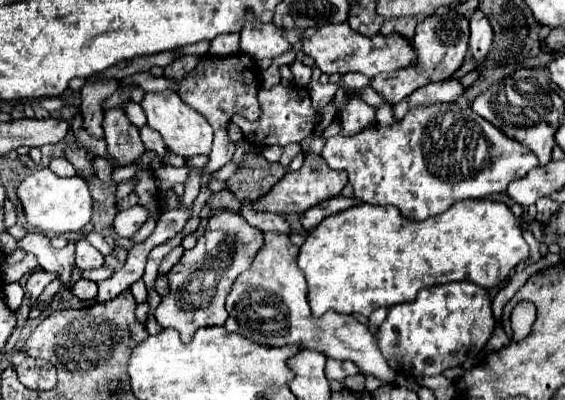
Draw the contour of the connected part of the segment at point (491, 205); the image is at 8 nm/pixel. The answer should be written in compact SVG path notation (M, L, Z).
M461 200L455 202L443 214L427 218L423 222L405 220L395 206L369 206L357 204L335 216L327 216L317 228L313 228L303 246L299 248L297 266L303 270L309 286L311 312L323 316L327 310L339 314L363 314L369 316L375 308L395 306L415 300L417 292L425 286L437 286L447 282L475 282L481 288L493 288L501 284L511 270L525 262L529 246L521 236L513 212L503 202L493 200Z

